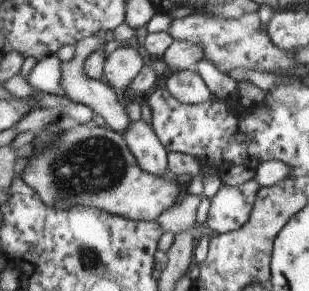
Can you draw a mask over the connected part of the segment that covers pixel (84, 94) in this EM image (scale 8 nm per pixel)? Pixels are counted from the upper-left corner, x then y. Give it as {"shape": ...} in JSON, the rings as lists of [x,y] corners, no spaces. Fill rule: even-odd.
{"shape":[[[86,37],[80,43],[75,44],[75,54],[69,61],[61,62],[61,85],[65,94],[74,102],[88,105],[93,111],[107,120],[108,127],[125,136],[128,126],[130,126],[130,116],[126,112],[125,106],[120,104],[120,93],[116,93],[116,89],[106,80],[90,78],[85,71],[85,62],[89,56],[97,51],[98,48],[105,45],[105,39]]]}

